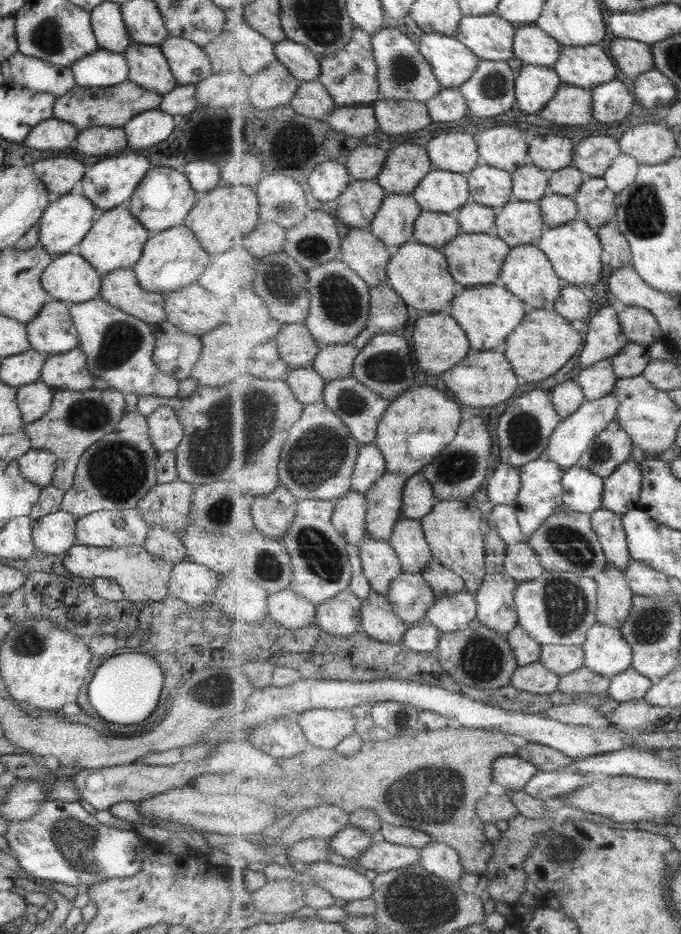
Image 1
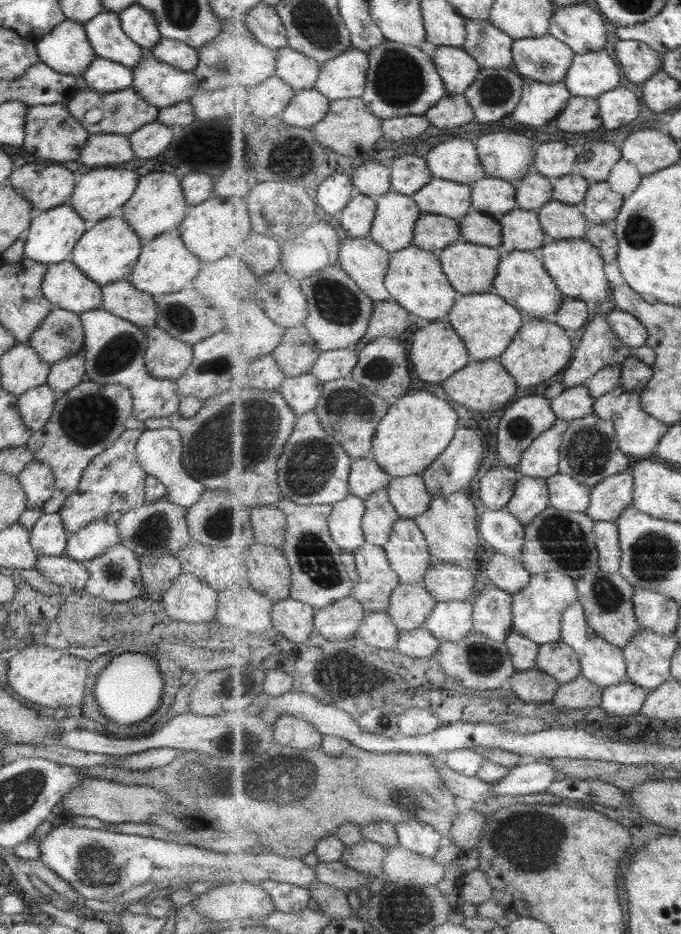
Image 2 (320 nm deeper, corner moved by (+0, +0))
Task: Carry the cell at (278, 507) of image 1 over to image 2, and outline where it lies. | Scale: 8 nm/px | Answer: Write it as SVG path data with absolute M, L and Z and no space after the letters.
M277 505L252 507L252 526L257 543L282 547L286 543L288 521Z

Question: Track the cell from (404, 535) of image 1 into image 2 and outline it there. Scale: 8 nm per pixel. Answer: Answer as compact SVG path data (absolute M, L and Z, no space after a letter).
M402 518L394 525L384 548L391 566L403 584L425 584L425 575L434 563L425 533L414 520Z

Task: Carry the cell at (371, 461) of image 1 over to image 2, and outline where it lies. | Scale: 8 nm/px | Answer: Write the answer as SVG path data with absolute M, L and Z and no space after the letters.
M371 456L355 460L350 472L350 494L366 499L375 492L387 489L393 478Z

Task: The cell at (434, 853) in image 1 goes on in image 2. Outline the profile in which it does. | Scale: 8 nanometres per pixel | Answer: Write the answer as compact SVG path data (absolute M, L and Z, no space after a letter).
M417 819L397 823L395 828L401 845L431 860L444 842L442 834L434 826Z

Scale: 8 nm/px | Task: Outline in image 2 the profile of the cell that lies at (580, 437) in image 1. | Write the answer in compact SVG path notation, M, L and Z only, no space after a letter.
M562 419L555 422L554 427L542 432L531 448L523 454L523 462L515 466L520 476L537 476L548 479L559 473L559 464L562 460L561 444L564 432L569 431L571 422Z

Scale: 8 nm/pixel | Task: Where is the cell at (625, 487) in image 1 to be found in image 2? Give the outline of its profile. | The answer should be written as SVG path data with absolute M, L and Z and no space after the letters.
M630 471L613 474L595 484L586 513L595 521L616 522L634 502L634 475Z

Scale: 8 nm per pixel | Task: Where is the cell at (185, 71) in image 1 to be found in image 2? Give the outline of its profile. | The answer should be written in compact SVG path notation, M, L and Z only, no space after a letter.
M160 38L159 42L150 49L150 52L155 60L178 68L183 72L191 72L198 61L194 49L175 40Z

